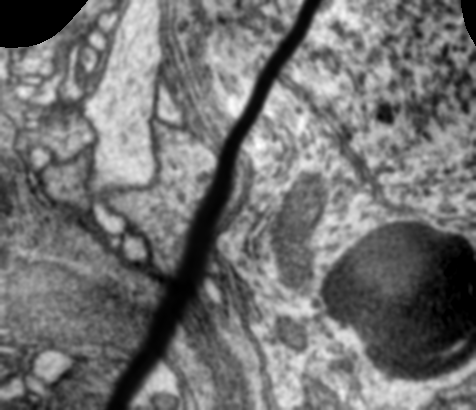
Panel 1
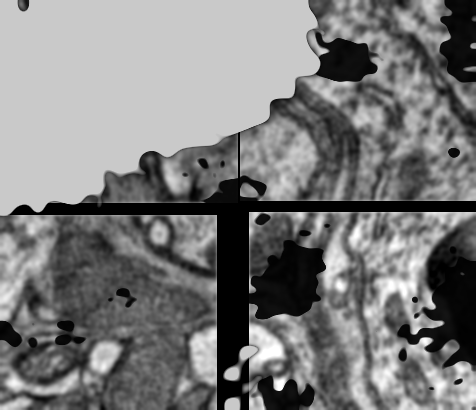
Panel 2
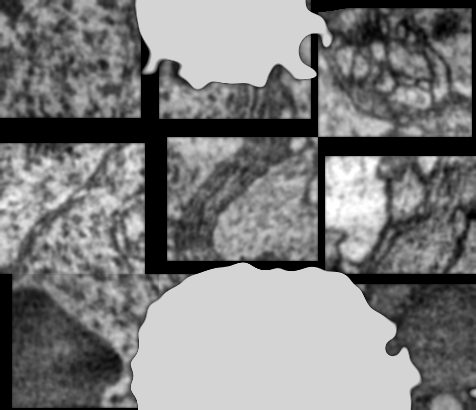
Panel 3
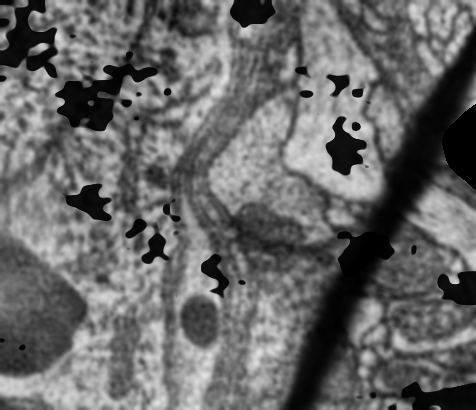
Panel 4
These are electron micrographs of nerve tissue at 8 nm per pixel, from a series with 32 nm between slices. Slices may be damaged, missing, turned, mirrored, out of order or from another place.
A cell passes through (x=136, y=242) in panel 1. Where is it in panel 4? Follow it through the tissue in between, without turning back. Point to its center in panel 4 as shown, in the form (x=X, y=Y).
(x=340, y=218)

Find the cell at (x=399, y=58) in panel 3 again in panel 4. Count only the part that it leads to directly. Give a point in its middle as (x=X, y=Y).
(x=439, y=18)

